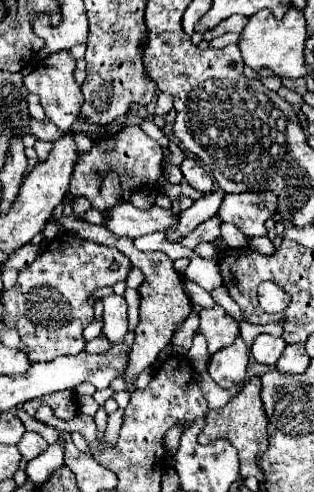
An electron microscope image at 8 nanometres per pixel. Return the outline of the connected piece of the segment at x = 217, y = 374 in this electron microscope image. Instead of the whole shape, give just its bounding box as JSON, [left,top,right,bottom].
[207,337,249,389]

